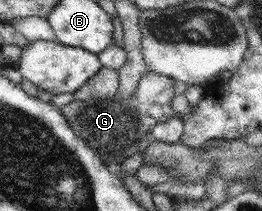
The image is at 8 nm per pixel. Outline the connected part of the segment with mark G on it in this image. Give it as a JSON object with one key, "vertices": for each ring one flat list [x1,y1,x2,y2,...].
{"vertices":[[149,71,140,79,131,97,121,97,117,93,113,97,91,97,82,101,74,99,60,110,77,137,83,138,91,149,99,153,110,171,117,174,120,164,127,157,139,153,139,142,145,139,149,128,178,116,171,106,175,97,174,83,170,77]]}

